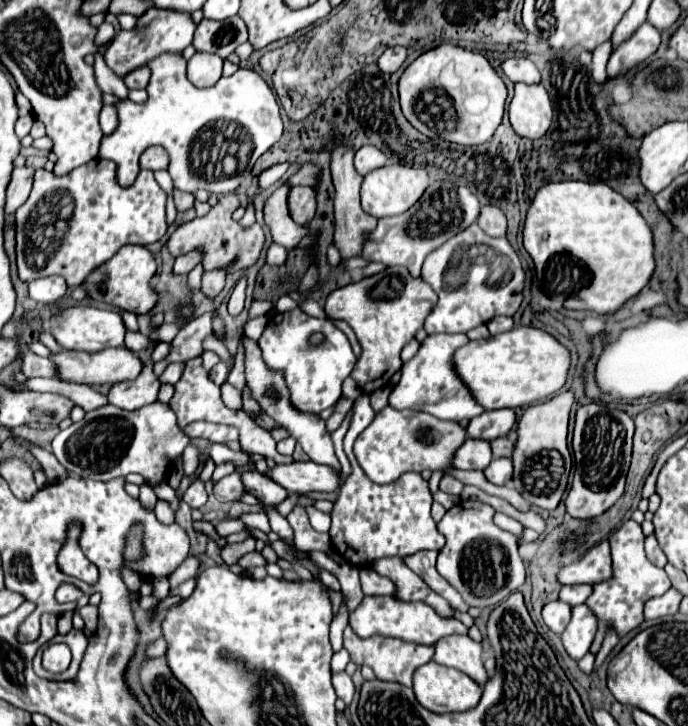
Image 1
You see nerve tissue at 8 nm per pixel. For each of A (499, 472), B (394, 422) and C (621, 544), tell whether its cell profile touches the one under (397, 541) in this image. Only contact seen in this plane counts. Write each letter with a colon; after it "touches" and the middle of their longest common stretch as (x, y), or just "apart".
A: apart
B: touches (363, 468)
C: apart

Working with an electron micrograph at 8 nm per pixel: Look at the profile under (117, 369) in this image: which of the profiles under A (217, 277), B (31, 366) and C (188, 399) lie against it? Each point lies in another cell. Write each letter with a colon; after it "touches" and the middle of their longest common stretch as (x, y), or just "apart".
A: apart
B: touches (52, 366)
C: apart

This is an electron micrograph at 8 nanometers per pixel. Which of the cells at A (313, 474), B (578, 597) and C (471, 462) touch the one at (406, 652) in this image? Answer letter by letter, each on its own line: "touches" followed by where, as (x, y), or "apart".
A: apart
B: apart
C: apart

